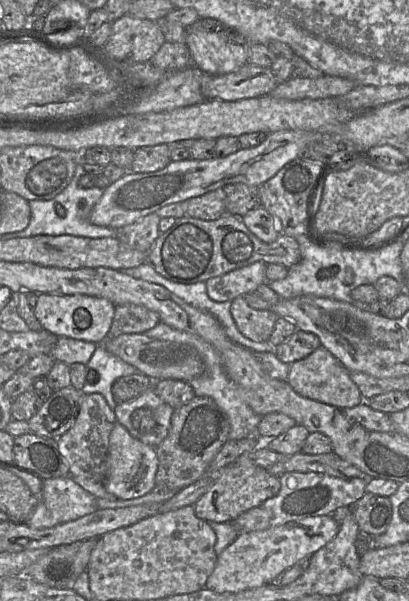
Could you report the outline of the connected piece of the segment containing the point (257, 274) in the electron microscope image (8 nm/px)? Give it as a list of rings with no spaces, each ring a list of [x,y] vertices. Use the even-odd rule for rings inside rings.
[[[266,263],[251,265],[208,279],[207,294],[216,302],[232,301],[239,296],[253,293],[261,284],[267,284]]]

